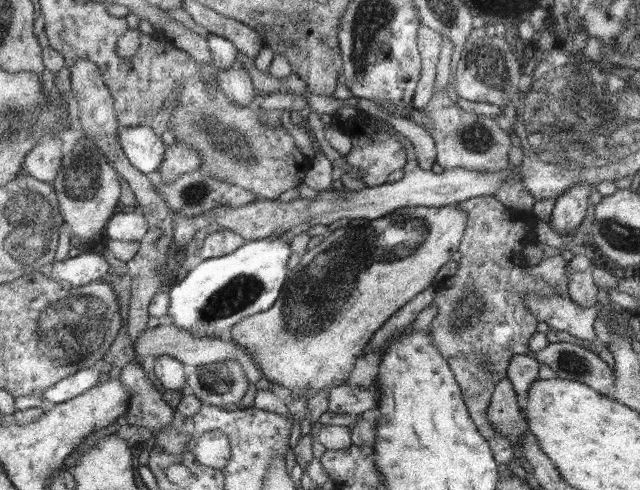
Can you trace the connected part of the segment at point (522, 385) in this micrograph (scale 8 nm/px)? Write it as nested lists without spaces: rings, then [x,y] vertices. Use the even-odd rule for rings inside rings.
[[[532,354],[513,356],[512,363],[509,364],[507,379],[521,401],[527,398],[529,386],[540,380],[539,372],[540,363]]]

